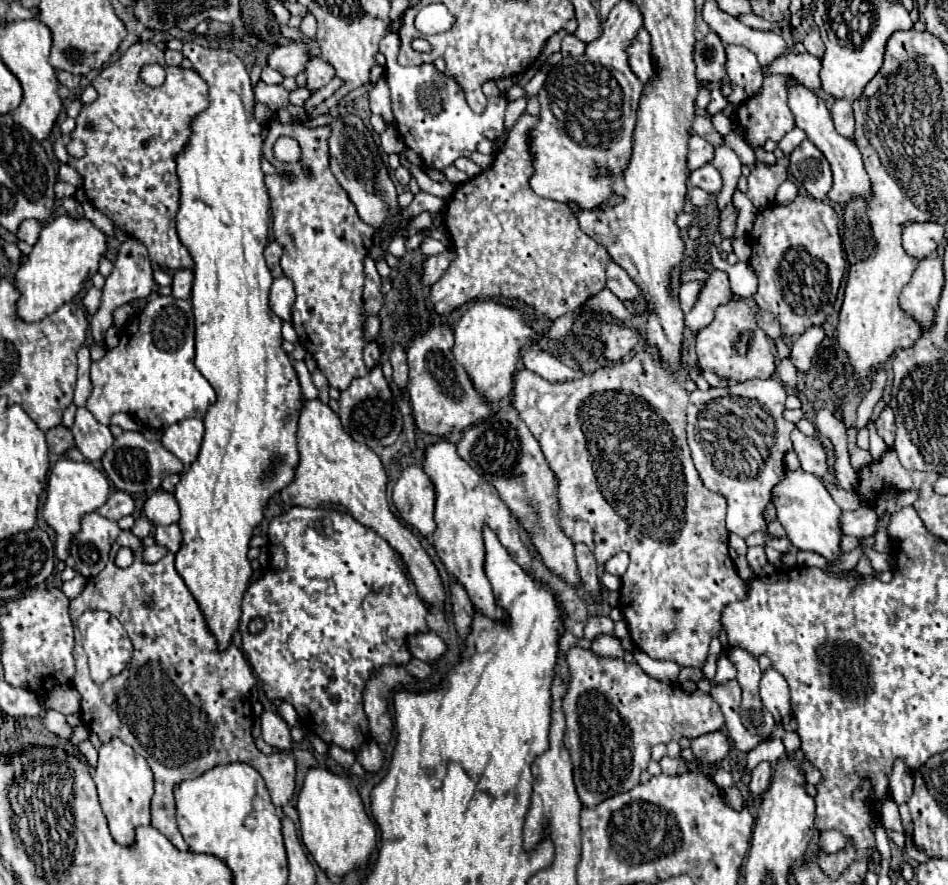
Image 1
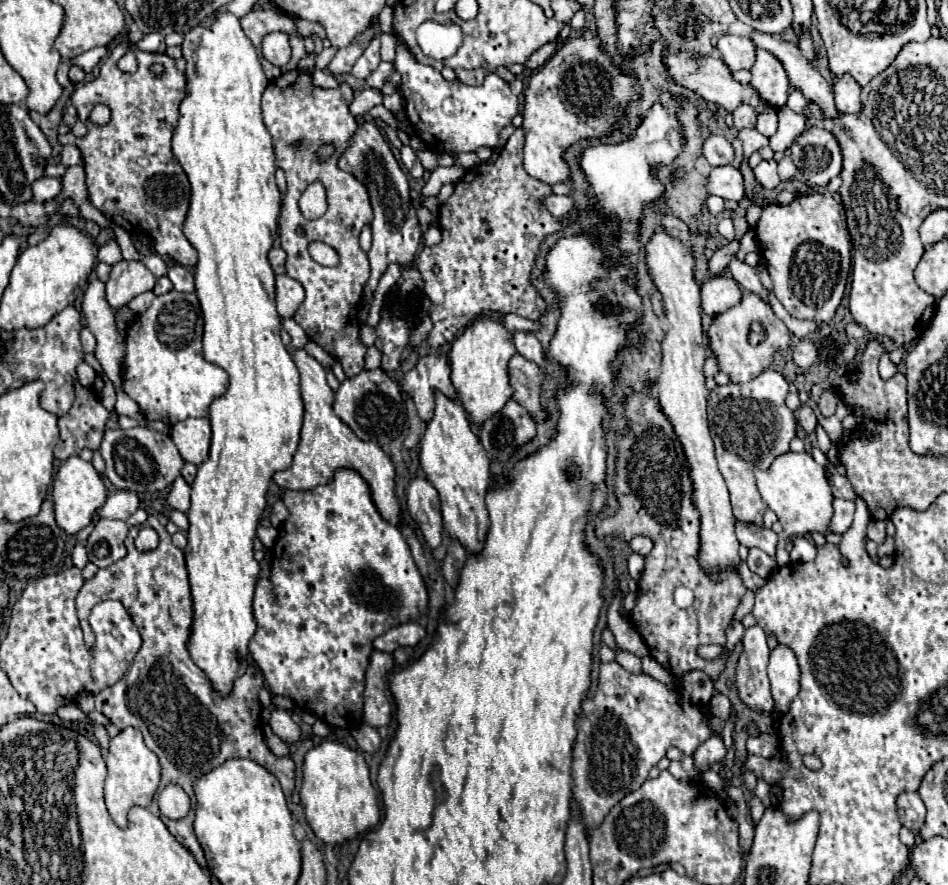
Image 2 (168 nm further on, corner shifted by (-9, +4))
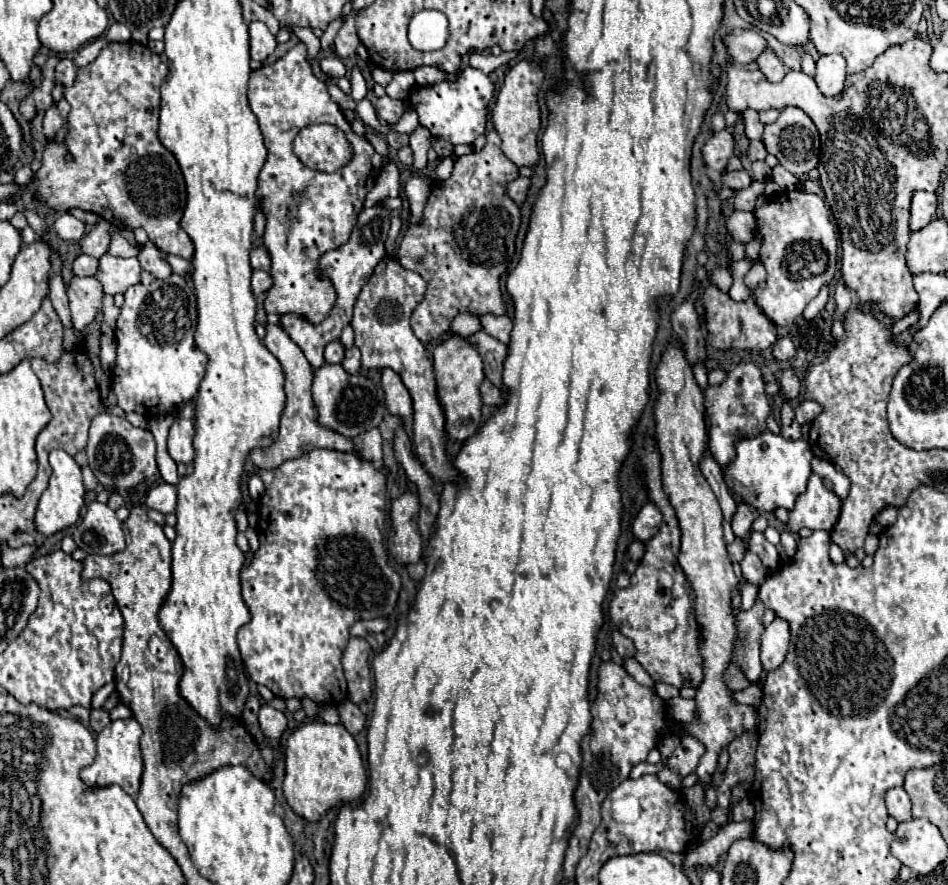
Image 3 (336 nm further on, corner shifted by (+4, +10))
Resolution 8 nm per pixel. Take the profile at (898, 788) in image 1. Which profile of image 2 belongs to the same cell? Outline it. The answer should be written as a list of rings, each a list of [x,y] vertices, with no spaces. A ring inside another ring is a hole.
[[[904,792],[902,796],[898,796],[898,814],[900,814],[900,822],[912,830],[912,832],[918,832],[920,826],[924,824],[924,814],[926,814],[926,808],[924,808],[924,802],[920,800],[920,794],[918,792]]]

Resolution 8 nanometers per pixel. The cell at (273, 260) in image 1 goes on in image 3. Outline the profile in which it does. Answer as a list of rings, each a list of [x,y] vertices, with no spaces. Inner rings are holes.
[[[253,248],[251,250],[251,268],[265,270],[265,272],[271,270],[271,260],[269,260],[269,254],[265,252],[265,248]]]

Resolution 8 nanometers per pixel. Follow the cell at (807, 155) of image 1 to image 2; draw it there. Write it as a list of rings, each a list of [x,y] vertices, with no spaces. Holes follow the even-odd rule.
[[[812,126],[802,132],[790,146],[792,160],[808,186],[828,186],[828,182],[840,176],[842,156],[840,144],[832,132],[822,126]]]

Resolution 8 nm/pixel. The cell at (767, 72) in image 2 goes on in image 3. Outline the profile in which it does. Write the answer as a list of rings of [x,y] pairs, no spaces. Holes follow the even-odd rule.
[[[767,48],[755,62],[759,64],[759,70],[771,82],[779,82],[785,76],[785,66],[783,66],[783,62],[777,58],[777,54],[771,48]]]

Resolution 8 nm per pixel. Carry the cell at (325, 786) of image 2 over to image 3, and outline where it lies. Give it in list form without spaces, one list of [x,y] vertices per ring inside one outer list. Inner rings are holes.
[[[313,720],[289,734],[285,746],[283,794],[289,806],[305,820],[319,820],[337,802],[357,800],[367,786],[365,766],[355,738],[343,724]]]

